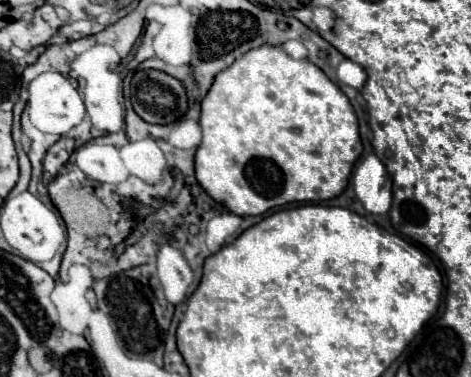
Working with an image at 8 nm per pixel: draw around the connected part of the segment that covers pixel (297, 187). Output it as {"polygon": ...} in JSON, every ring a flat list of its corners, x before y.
{"polygon":[[257,47,221,71,201,103,203,139,195,155,195,173,201,187,231,213,263,215,287,203,317,203,337,197,349,181,357,159,363,153,355,111,345,93,311,61,291,59,281,47]]}

